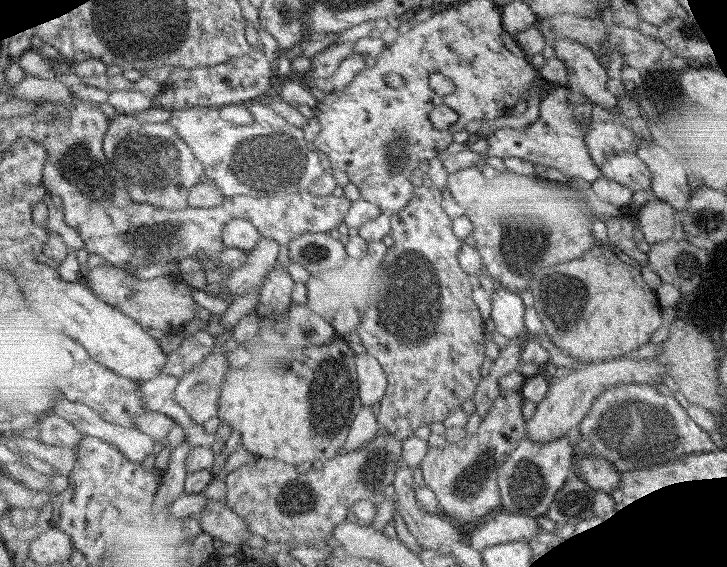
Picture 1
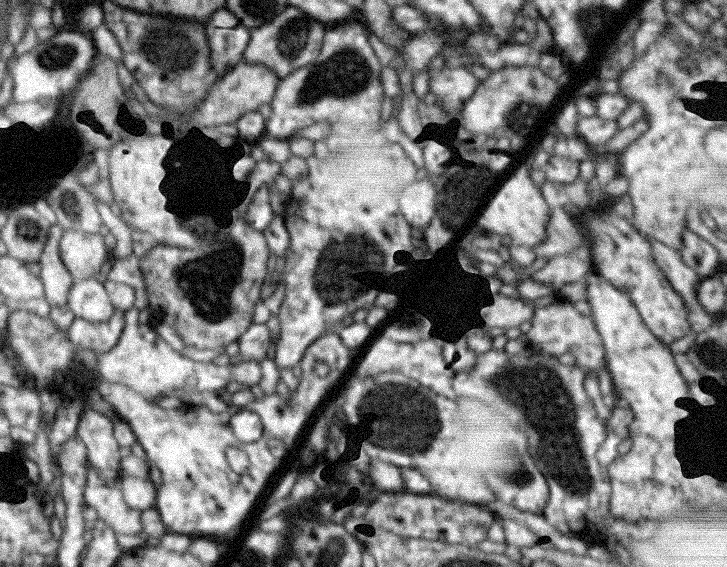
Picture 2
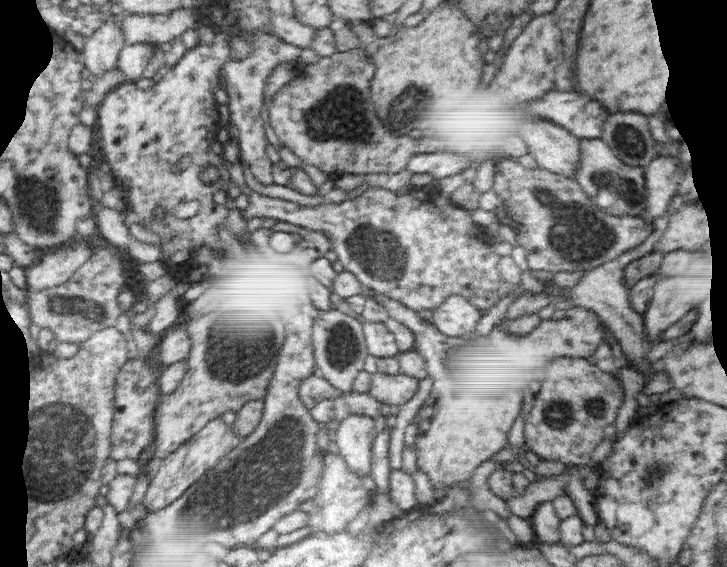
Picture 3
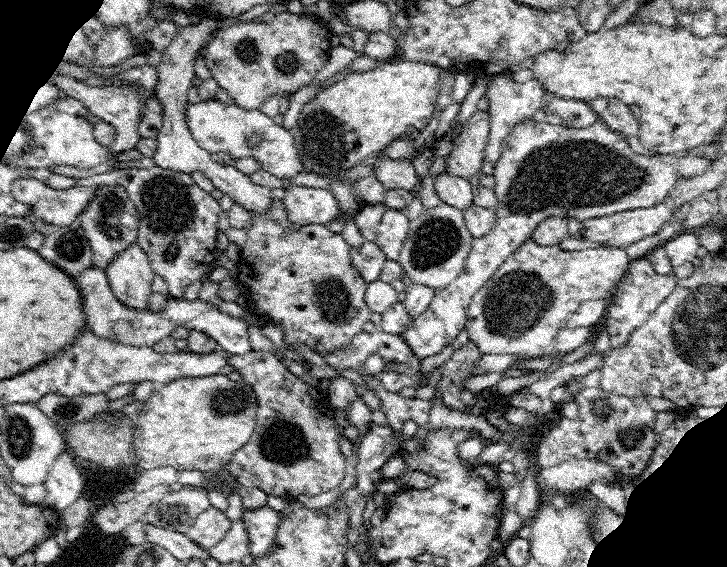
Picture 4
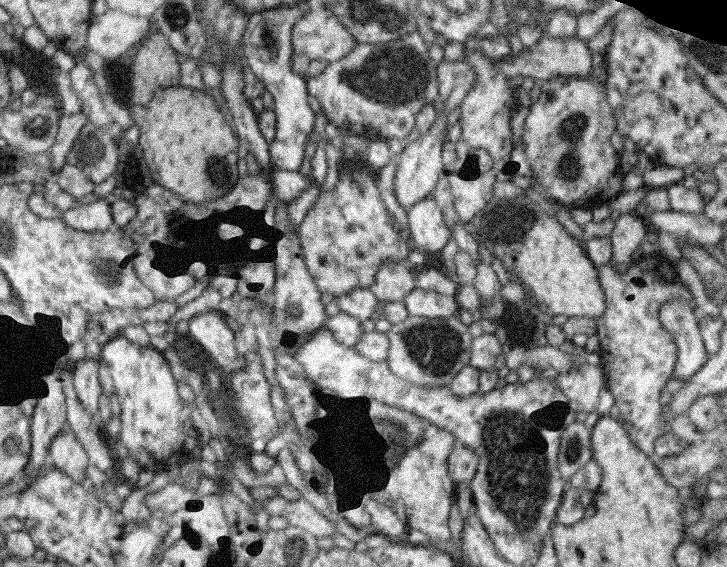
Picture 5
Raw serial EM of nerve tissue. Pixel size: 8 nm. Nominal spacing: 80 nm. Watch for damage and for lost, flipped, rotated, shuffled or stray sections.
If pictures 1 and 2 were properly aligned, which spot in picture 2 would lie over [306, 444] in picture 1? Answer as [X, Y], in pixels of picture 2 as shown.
[495, 163]

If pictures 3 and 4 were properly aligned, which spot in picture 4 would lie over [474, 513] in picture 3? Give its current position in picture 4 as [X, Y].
[415, 36]

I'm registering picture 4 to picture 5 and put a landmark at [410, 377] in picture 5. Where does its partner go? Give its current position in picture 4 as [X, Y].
[462, 270]

